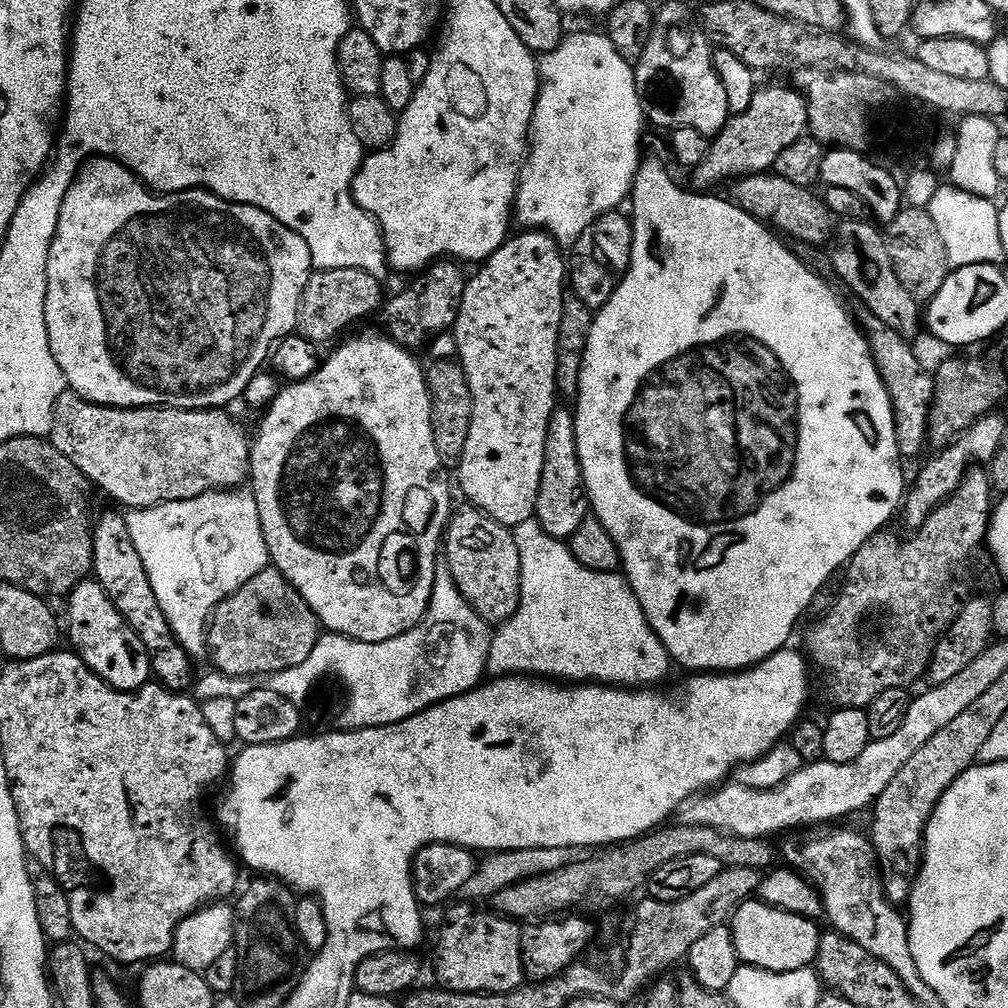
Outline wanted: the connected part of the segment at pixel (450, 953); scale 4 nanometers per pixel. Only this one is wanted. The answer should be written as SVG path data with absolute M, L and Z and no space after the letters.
M468 902L460 905L448 916L448 925L440 932L436 940L436 980L439 987L449 992L493 992L502 994L525 983L524 967L522 966L521 925L495 910L483 912L483 907L473 906Z

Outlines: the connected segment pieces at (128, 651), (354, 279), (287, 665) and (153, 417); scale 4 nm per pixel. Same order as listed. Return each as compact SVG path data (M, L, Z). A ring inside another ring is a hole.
M86 578L67 597L68 603L68 624L66 620L66 640L69 640L71 651L79 656L81 662L88 667L98 678L102 678L111 688L116 688L119 692L137 692L145 684L153 679L152 659L148 656L146 646L142 646L142 638L134 634L134 630L122 618L122 614L110 602L106 590L96 583L95 579Z
M335 268L329 272L313 271L302 294L300 313L296 319L299 335L304 336L312 344L324 346L327 340L334 339L339 332L347 333L347 328L351 324L366 319L371 312L379 313L385 303L380 284L381 281L366 270Z
M274 566L263 568L250 582L242 585L234 594L230 594L212 613L208 625L207 655L212 656L215 671L226 675L245 676L251 678L267 678L278 675L280 671L290 670L294 666L302 666L306 658L310 658L314 646L321 643L322 625L320 619L310 610L306 598L284 577Z
M69 390L60 395L58 402L54 406L50 439L55 448L62 454L66 454L66 458L70 458L70 462L74 462L74 466L78 466L78 470L82 470L82 474L86 474L88 481L99 491L101 488L110 499L117 500L120 504L125 504L125 509L128 510L153 508L159 504L198 498L207 492L236 490L243 485L240 484L243 480L245 483L249 479L250 436L247 436L236 425L236 420L230 413L231 411L223 408L105 408L103 404L92 404L88 400L82 399L77 392Z

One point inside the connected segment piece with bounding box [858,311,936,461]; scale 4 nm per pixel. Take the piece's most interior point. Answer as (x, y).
(911, 387)

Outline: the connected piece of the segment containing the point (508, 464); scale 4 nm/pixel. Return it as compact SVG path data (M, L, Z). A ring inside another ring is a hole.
M524 230L521 236L513 235L505 240L503 246L489 258L483 265L484 268L475 277L469 279L466 286L466 294L462 294L462 310L458 314L458 322L454 329L455 355L458 363L464 368L466 378L470 382L470 394L472 395L472 421L470 422L470 438L466 438L466 450L460 459L458 475L460 475L460 488L468 495L467 503L471 507L480 509L490 518L494 518L499 524L503 524L509 530L522 522L533 519L536 515L536 503L538 502L538 486L542 482L542 470L544 469L544 455L546 454L546 430L550 426L550 418L558 407L558 393L556 390L556 347L560 337L560 323L562 322L562 310L566 299L566 264L564 268L564 256L561 245L557 244L553 236L549 236L543 230Z

